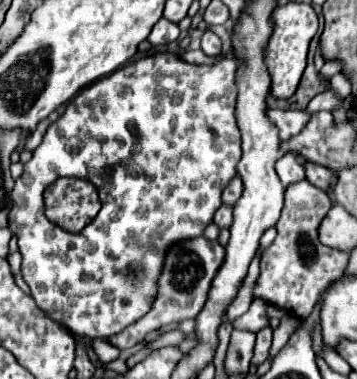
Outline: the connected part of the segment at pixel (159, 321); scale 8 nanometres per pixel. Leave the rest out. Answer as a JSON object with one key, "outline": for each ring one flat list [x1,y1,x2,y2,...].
{"outline":[[206,238,186,240,186,242,178,242,176,246,172,246,166,256,162,276,158,280,158,296,154,300,152,310,144,318,134,322,130,328,126,328,122,334,112,336,108,342,120,350,132,348,134,344,142,342,146,338,146,334,158,330,158,326,166,326,172,322,182,322,186,318,198,316,208,300,208,290,212,286,212,280,214,280,218,268,222,266,224,258,226,258,224,246,220,246,218,242,210,242]]}

